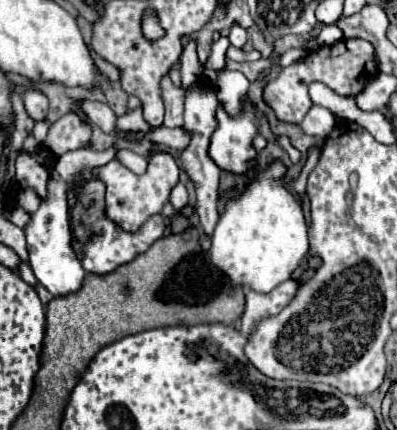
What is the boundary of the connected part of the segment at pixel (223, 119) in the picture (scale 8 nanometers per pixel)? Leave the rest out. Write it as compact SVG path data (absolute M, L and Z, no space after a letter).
M245 99L243 113L239 117L229 117L221 107L217 109L219 127L215 129L209 145L211 159L223 169L237 175L247 173L253 167L255 147L253 137L257 135L255 127L255 109Z

